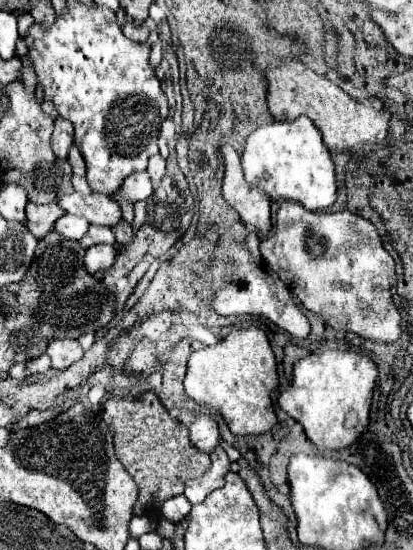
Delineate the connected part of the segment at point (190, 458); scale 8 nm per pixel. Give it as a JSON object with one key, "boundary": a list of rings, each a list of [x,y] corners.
{"boundary":[[[145,393],[135,399],[111,397],[103,405],[103,421],[109,425],[115,439],[117,459],[123,463],[123,467],[139,487],[137,503],[143,507],[143,513],[149,519],[159,523],[163,501],[177,493],[183,493],[183,485],[189,479],[201,477],[211,463],[209,455],[191,445],[185,425],[171,419],[155,393]]]}

